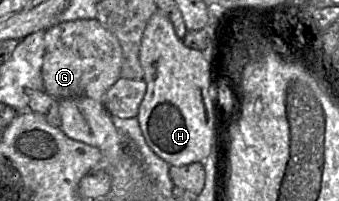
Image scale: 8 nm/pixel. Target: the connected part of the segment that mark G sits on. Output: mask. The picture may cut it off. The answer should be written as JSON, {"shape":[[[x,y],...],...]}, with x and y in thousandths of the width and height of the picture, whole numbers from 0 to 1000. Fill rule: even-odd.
{"shape":[[[286,90],[165,114],[133,149],[130,199],[130,453],[171,498],[260,483],[301,507],[313,458],[357,383],[354,214]]]}

